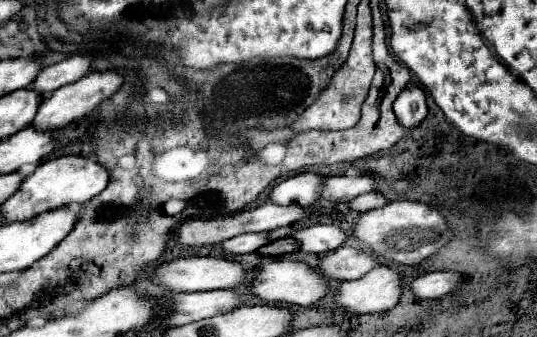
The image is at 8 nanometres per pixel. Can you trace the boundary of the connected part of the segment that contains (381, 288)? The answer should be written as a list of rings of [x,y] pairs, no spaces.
[[[379,265],[357,281],[343,281],[337,291],[337,305],[353,313],[383,313],[399,303],[401,293],[401,273]]]

